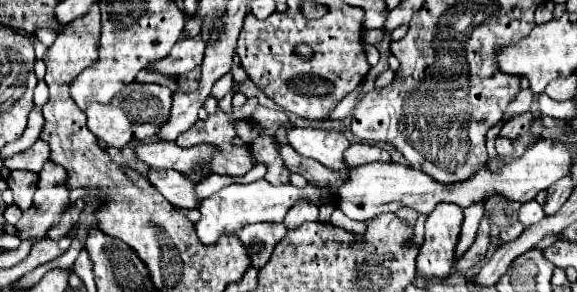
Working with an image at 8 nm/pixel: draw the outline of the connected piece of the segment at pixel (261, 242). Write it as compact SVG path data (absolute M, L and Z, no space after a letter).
M252 224L246 226L238 232L238 238L248 246L254 248L252 256L252 266L262 268L262 264L266 264L266 260L270 258L270 252L274 250L274 244L278 244L278 240L282 240L282 236L286 236L286 226L284 224Z

